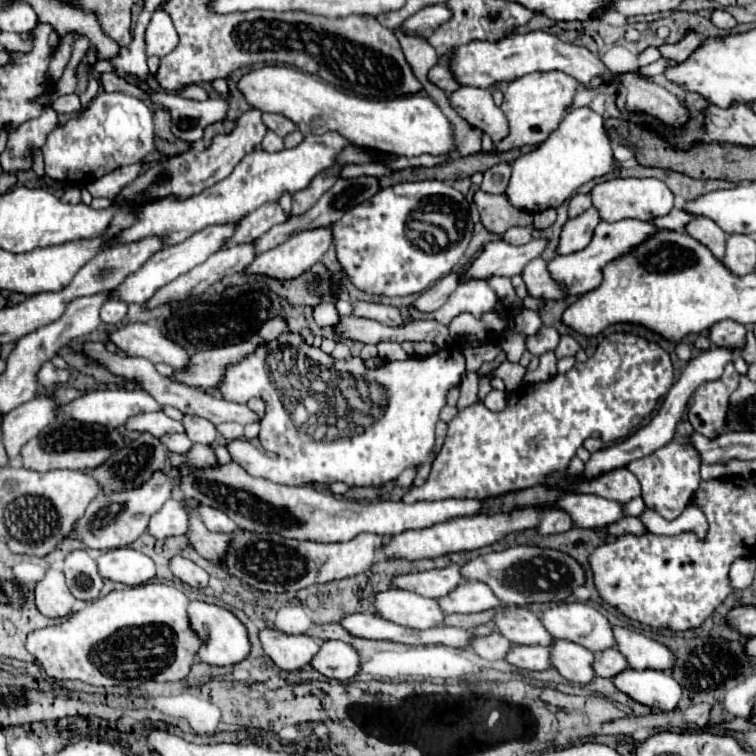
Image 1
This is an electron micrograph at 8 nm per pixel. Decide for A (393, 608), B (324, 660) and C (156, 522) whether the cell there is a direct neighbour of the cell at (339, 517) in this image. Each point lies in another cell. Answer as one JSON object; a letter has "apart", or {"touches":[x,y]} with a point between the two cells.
{"A":"apart","B":"apart","C":{"touches":[191,498]}}

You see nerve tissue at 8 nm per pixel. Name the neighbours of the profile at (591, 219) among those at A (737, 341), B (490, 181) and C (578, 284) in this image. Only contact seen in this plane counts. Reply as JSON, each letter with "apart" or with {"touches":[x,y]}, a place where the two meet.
{"A":"apart","B":"apart","C":{"touches":[587,243]}}

